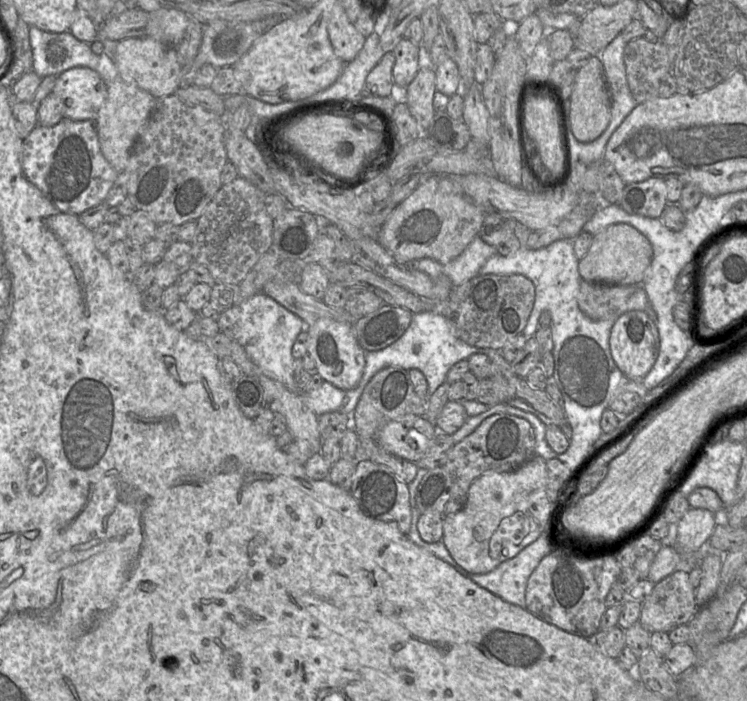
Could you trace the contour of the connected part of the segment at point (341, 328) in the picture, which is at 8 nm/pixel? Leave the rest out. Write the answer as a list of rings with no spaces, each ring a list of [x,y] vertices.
[[[319,318],[312,325],[307,325],[307,333],[307,354],[315,362],[315,372],[339,389],[350,390],[357,387],[363,376],[366,351],[355,338],[353,324]]]

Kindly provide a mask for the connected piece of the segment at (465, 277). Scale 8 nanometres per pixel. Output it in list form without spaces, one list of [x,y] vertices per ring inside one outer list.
[[[478,235],[451,262],[442,264],[424,258],[418,261],[417,270],[427,274],[431,279],[447,277],[454,288],[479,275],[480,269],[494,254],[496,254],[496,248],[484,242]]]

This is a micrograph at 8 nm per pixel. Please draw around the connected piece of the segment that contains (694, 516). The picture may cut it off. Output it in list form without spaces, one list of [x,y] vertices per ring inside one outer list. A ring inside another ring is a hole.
[[[690,508],[676,524],[678,550],[681,553],[698,553],[709,541],[715,526],[713,512]]]

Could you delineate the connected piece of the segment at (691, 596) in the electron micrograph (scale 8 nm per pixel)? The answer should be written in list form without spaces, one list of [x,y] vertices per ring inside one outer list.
[[[680,569],[655,583],[651,593],[641,603],[640,624],[649,633],[668,633],[680,625],[687,625],[698,610],[695,589],[689,573]]]

